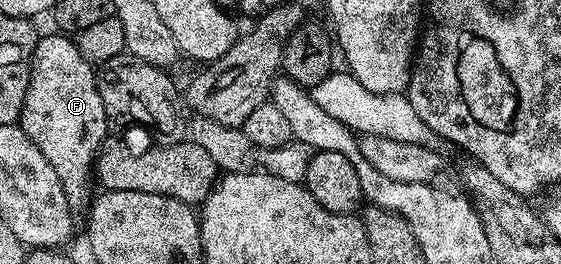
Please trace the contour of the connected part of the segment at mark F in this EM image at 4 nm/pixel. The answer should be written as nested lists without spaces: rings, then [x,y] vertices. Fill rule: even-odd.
[[[44,34],[35,46],[29,89],[19,123],[33,145],[45,153],[45,161],[57,169],[69,205],[72,209],[83,209],[93,198],[93,168],[99,148],[108,138],[109,120],[101,101],[96,68],[79,52],[74,38],[54,34]]]

